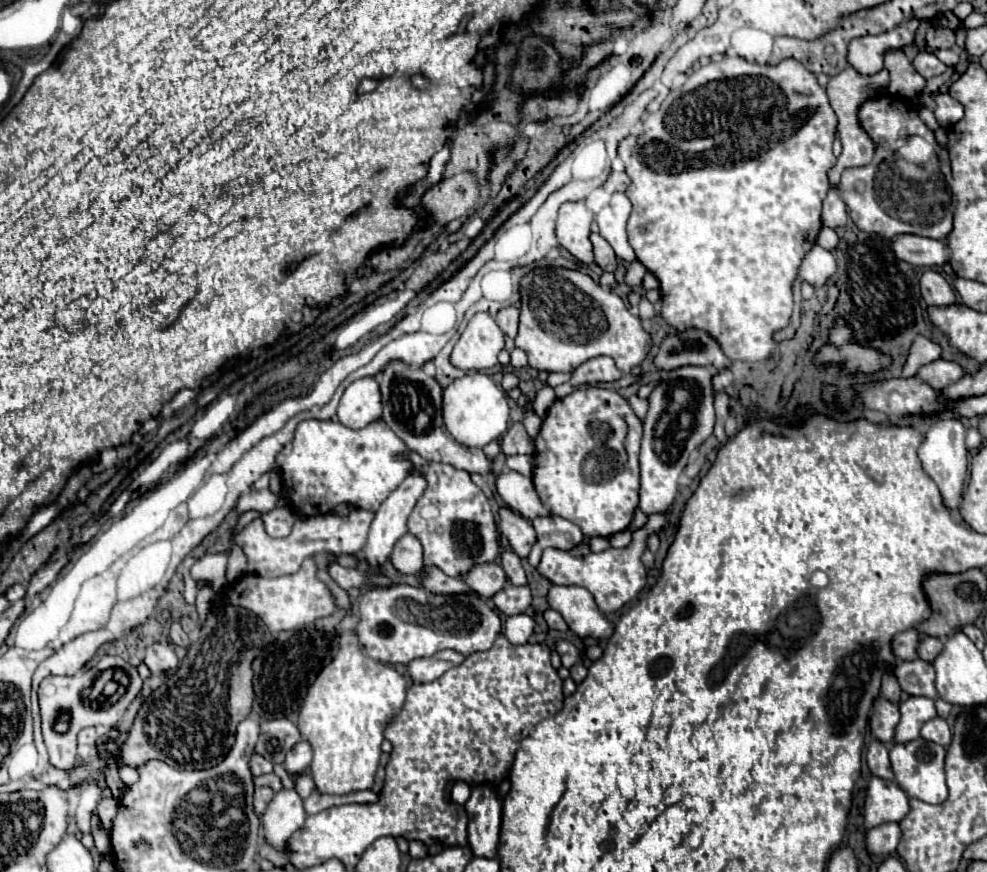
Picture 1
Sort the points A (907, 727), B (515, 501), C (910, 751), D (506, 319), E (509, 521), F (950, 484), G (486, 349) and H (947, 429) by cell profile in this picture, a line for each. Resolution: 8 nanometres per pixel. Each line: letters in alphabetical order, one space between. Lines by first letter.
A
B
C
D
E
F H
G

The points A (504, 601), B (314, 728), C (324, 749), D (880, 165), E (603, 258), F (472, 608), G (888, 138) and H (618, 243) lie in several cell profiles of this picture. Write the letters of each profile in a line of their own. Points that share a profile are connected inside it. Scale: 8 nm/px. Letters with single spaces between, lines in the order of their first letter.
A
B C
D G
E
F
H

